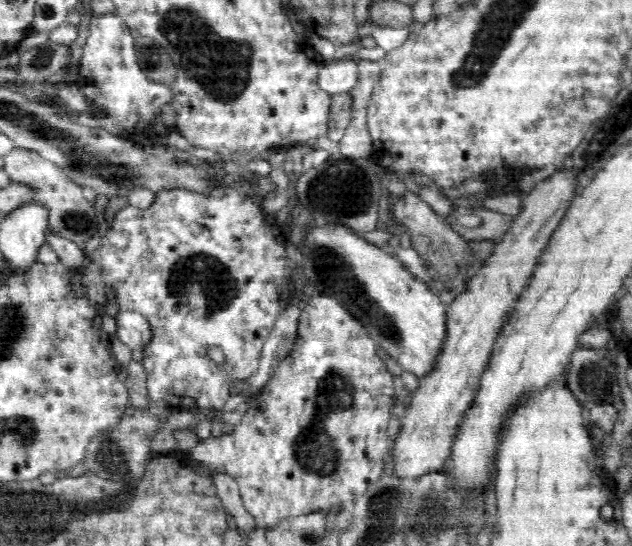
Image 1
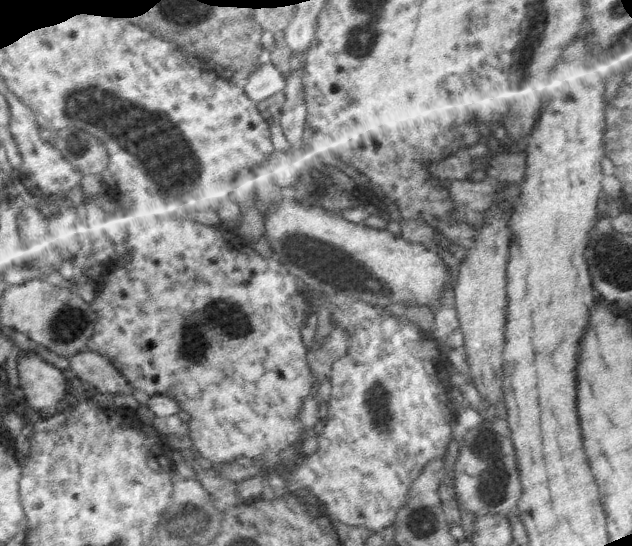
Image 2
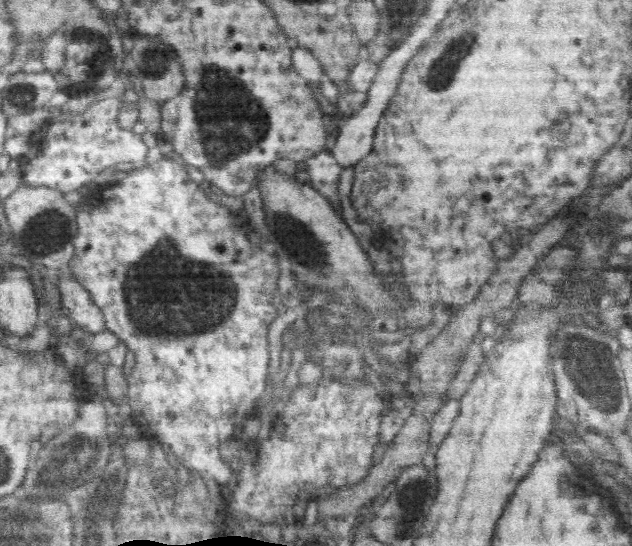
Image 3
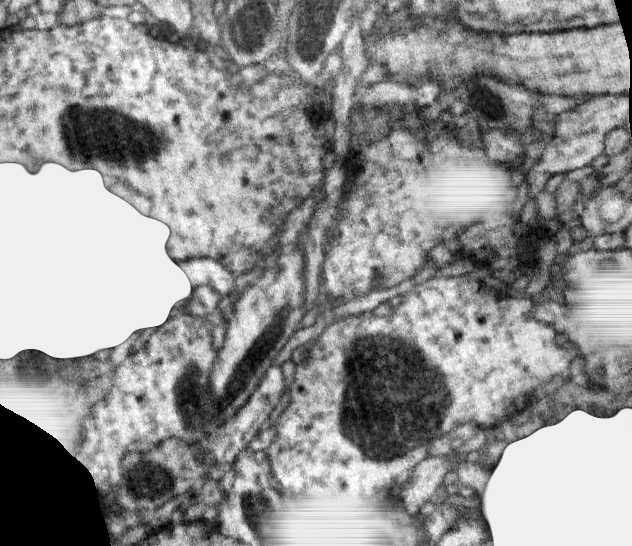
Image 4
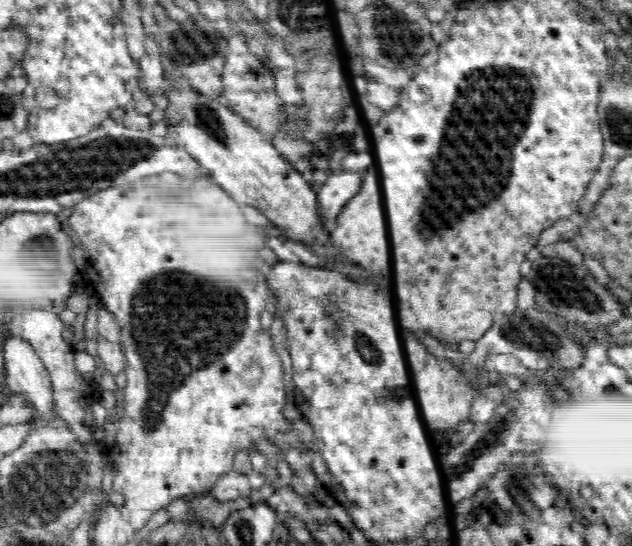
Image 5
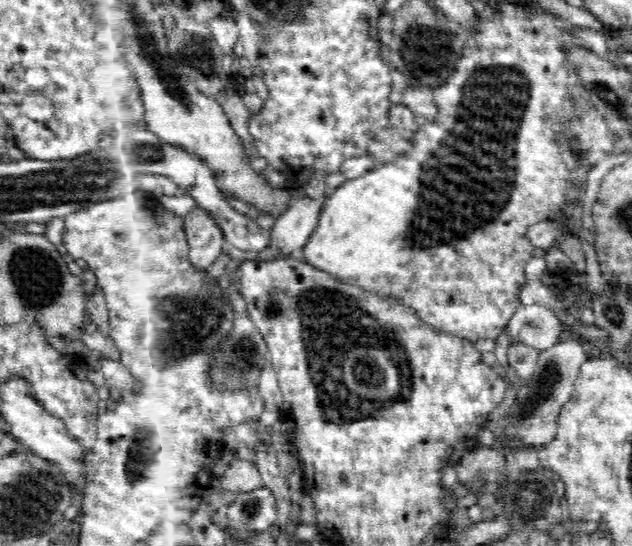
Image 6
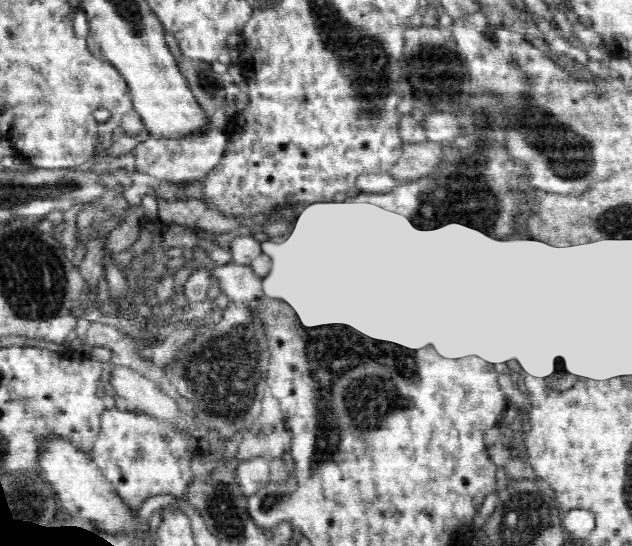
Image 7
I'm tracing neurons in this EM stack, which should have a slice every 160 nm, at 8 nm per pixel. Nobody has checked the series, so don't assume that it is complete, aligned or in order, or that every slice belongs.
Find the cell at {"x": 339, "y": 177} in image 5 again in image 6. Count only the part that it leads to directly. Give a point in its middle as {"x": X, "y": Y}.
{"x": 292, "y": 230}

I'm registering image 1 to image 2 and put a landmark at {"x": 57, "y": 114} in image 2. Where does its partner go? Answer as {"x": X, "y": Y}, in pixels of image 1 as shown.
{"x": 144, "y": 26}

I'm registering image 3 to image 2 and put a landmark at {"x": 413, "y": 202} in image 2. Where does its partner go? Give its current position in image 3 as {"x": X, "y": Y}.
{"x": 428, "y": 245}

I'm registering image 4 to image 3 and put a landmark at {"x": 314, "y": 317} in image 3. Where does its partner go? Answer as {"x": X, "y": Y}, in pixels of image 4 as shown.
{"x": 359, "y": 263}

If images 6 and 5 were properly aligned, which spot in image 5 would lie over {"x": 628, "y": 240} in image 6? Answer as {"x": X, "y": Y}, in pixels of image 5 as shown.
{"x": 621, "y": 247}

